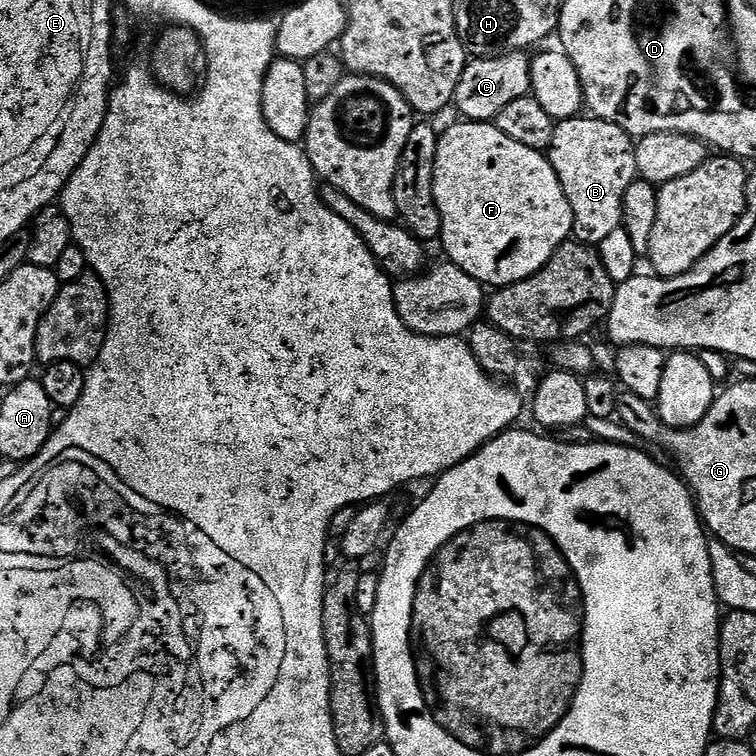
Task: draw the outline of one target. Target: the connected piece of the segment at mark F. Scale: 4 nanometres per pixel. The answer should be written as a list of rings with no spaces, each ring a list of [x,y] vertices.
[[[459,122],[453,128],[448,128],[439,133],[438,154],[434,162],[434,198],[442,218],[442,230],[440,231],[439,243],[444,244],[445,257],[450,258],[451,263],[463,265],[464,248],[472,248],[472,264],[470,271],[475,280],[493,289],[505,288],[519,280],[530,278],[554,255],[558,249],[572,236],[572,207],[562,190],[562,182],[558,182],[558,174],[554,174],[554,166],[548,161],[545,153],[538,150],[530,150],[530,146],[522,146],[522,142],[514,142],[514,138],[508,138],[502,134],[502,130],[496,128],[492,122]]]

